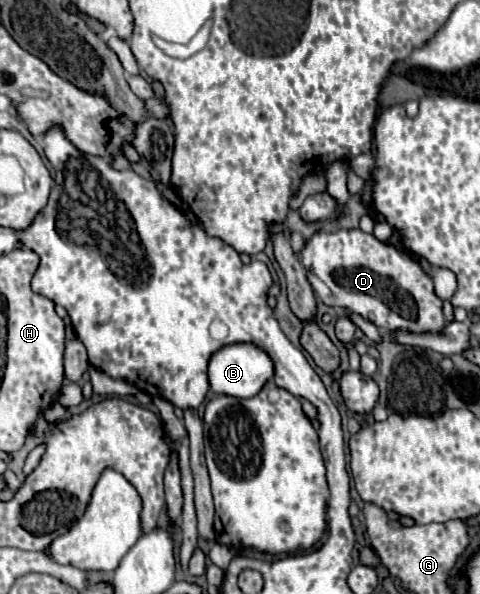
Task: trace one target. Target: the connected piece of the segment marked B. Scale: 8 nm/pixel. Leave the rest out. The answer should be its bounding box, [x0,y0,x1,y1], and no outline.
[209,343,273,397]

